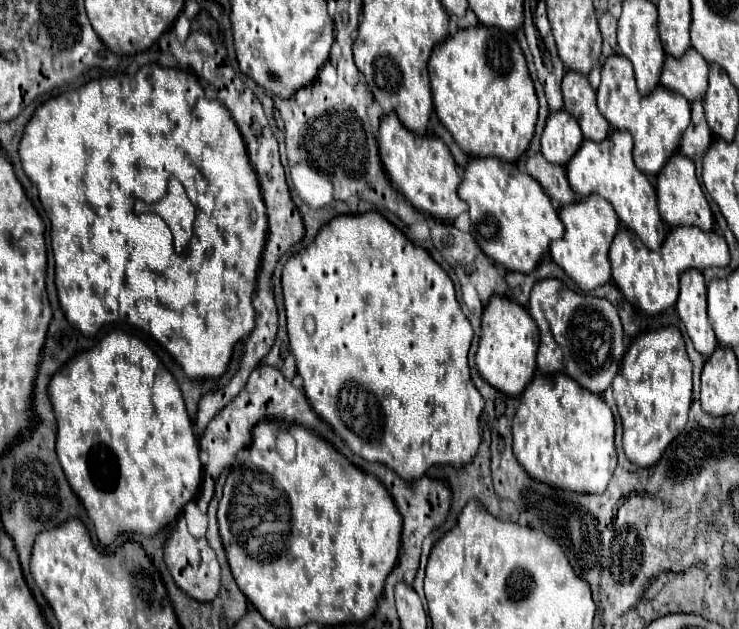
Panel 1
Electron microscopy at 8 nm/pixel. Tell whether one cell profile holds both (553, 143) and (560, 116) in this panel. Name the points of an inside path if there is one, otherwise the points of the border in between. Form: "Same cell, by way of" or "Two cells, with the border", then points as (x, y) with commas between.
Same cell, by way of (554, 128)

